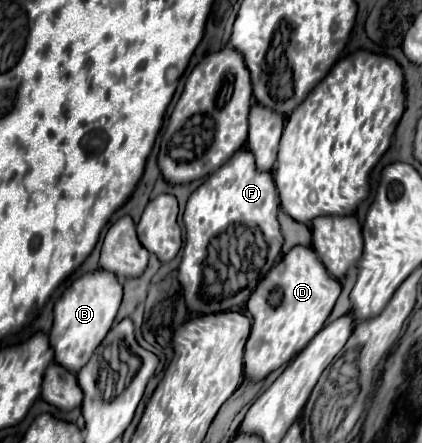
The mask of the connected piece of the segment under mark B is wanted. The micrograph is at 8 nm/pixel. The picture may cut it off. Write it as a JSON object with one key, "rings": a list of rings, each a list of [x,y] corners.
{"rings":[[[96,270],[80,276],[54,304],[54,326],[50,330],[50,346],[54,348],[56,364],[62,364],[68,372],[78,374],[94,354],[94,348],[102,344],[106,332],[110,332],[120,302],[122,286],[112,272]]]}

